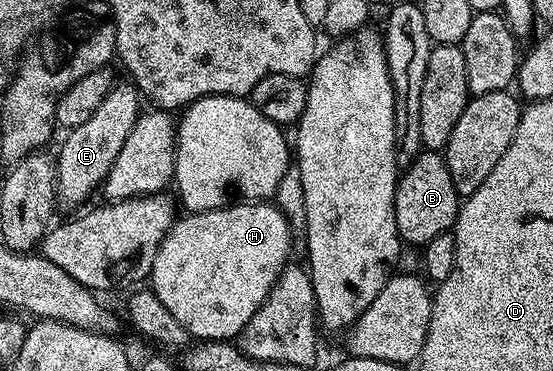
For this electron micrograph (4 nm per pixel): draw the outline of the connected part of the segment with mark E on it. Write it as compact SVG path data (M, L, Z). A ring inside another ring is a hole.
M114 83L113 89L99 102L93 116L83 122L83 126L68 129L61 149L55 152L57 167L56 199L69 208L77 208L93 191L104 185L111 166L115 166L115 158L119 158L119 150L123 150L123 142L131 135L131 126L135 126L137 117L143 111L139 93L132 83Z

